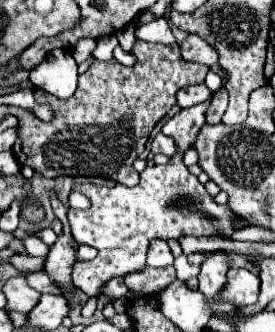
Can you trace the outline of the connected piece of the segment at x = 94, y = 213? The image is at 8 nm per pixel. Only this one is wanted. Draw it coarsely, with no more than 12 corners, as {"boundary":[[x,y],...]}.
{"boundary":[[180,153],[136,187],[76,183],[72,281],[96,297],[142,269],[152,239],[230,239],[234,213]]}

